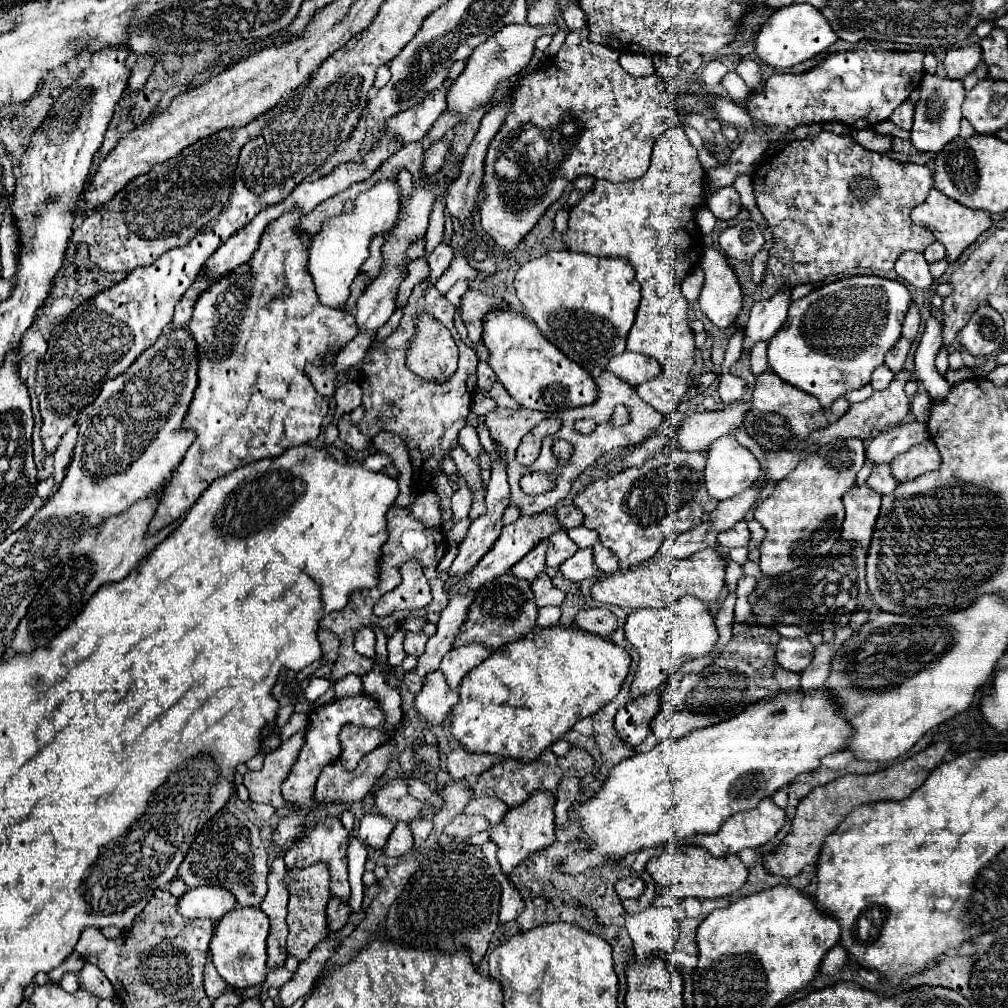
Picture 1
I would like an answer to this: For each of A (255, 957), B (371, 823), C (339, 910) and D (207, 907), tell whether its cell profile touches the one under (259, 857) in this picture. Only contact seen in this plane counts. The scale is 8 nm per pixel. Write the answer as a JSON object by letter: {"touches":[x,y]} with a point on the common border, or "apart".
{"A":{"touches":[247,906]},"B":"apart","C":"apart","D":{"touches":[217,886]}}

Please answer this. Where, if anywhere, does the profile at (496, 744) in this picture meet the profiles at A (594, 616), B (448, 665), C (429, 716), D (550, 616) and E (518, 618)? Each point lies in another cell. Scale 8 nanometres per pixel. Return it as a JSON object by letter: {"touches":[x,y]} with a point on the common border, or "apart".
{"A":{"touches":[591,632]},"B":{"touches":[472,668]},"C":{"touches":[455,704]},"D":{"touches":[546,626]},"E":{"touches":[514,640]}}

